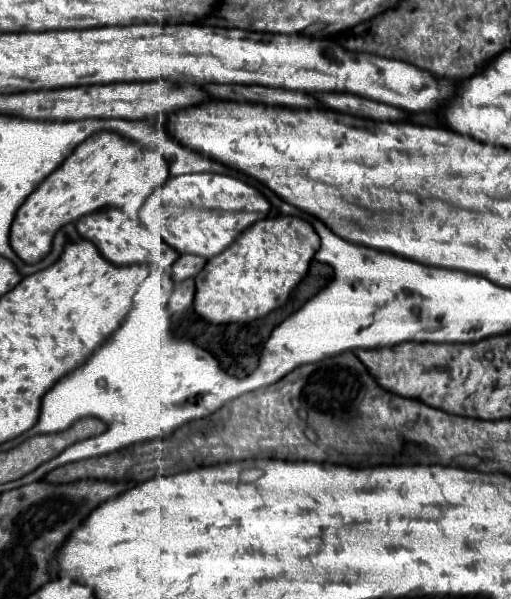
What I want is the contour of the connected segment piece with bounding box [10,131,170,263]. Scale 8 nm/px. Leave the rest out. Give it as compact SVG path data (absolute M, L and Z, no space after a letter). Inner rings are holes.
M112 131L96 133L80 143L74 153L60 165L60 169L50 173L36 187L36 191L28 195L14 217L10 229L10 245L20 259L26 263L36 263L50 253L54 233L62 225L74 223L82 215L102 207L118 207L136 219L136 213L148 195L158 185L164 185L168 177L168 163L156 149L142 147Z

